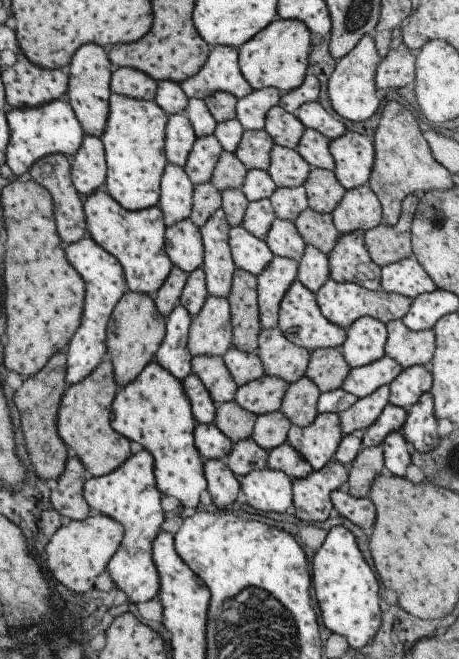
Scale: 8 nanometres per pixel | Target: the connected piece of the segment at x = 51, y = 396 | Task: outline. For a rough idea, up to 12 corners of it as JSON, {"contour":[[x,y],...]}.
{"contour":[[67,355],[15,390],[28,454],[46,482],[70,455],[57,431]]}

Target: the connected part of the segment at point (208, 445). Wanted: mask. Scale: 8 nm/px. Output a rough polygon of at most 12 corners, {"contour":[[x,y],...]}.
{"contour":[[212,422],[197,423],[195,445],[203,462],[226,459],[233,442]]}

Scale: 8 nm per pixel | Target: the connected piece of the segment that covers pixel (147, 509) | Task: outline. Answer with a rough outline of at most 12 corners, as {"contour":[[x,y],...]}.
{"contour":[[151,452],[83,486],[125,530],[106,572],[134,604],[158,597],[165,521]]}

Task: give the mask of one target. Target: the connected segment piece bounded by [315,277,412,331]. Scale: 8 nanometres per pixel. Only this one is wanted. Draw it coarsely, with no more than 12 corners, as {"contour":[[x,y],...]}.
{"contour":[[330,277],[315,293],[322,314],[346,331],[363,316],[389,323],[407,296]]}

